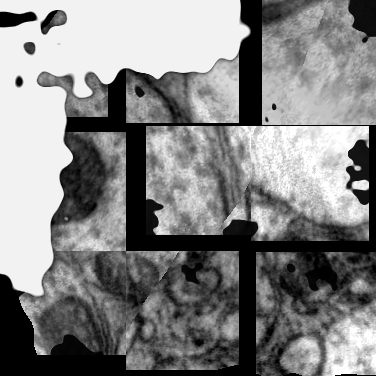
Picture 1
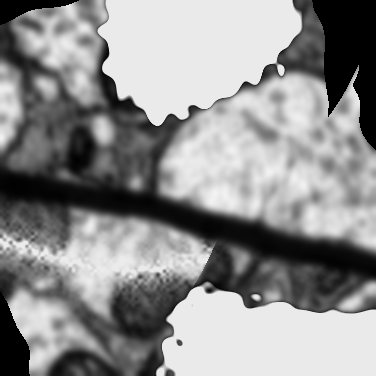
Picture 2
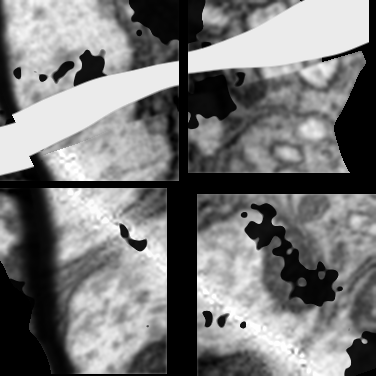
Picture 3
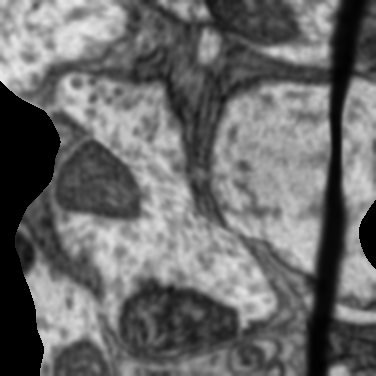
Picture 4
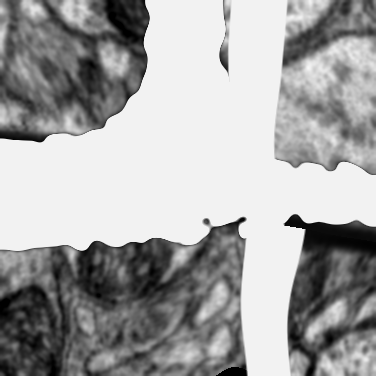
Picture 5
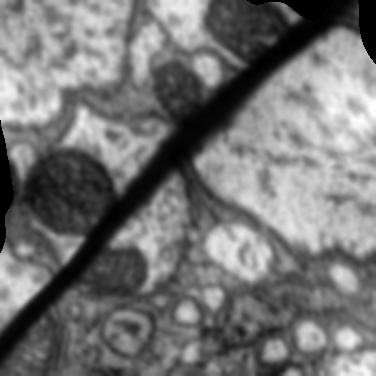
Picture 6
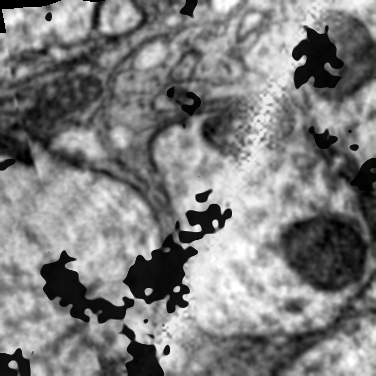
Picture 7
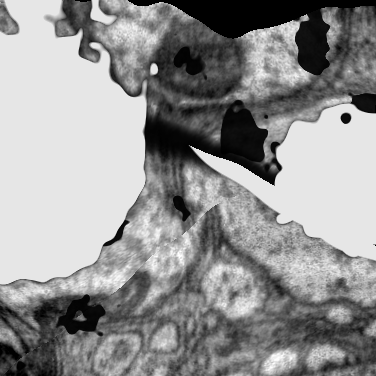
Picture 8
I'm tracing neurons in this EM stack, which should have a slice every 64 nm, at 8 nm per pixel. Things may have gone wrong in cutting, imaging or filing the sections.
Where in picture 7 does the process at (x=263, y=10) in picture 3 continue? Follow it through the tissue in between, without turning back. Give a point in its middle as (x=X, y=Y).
(x=119, y=14)

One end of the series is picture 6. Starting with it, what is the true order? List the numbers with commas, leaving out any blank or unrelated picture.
6, 8, 2, 5, 3, 4, 1, 7

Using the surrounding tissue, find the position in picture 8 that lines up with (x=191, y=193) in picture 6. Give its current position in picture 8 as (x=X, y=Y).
(x=212, y=230)

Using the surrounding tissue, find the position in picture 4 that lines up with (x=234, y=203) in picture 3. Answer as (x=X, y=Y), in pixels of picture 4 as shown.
(x=288, y=299)

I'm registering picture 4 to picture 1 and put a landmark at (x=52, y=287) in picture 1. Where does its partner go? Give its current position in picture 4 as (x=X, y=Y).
(x=71, y=319)

